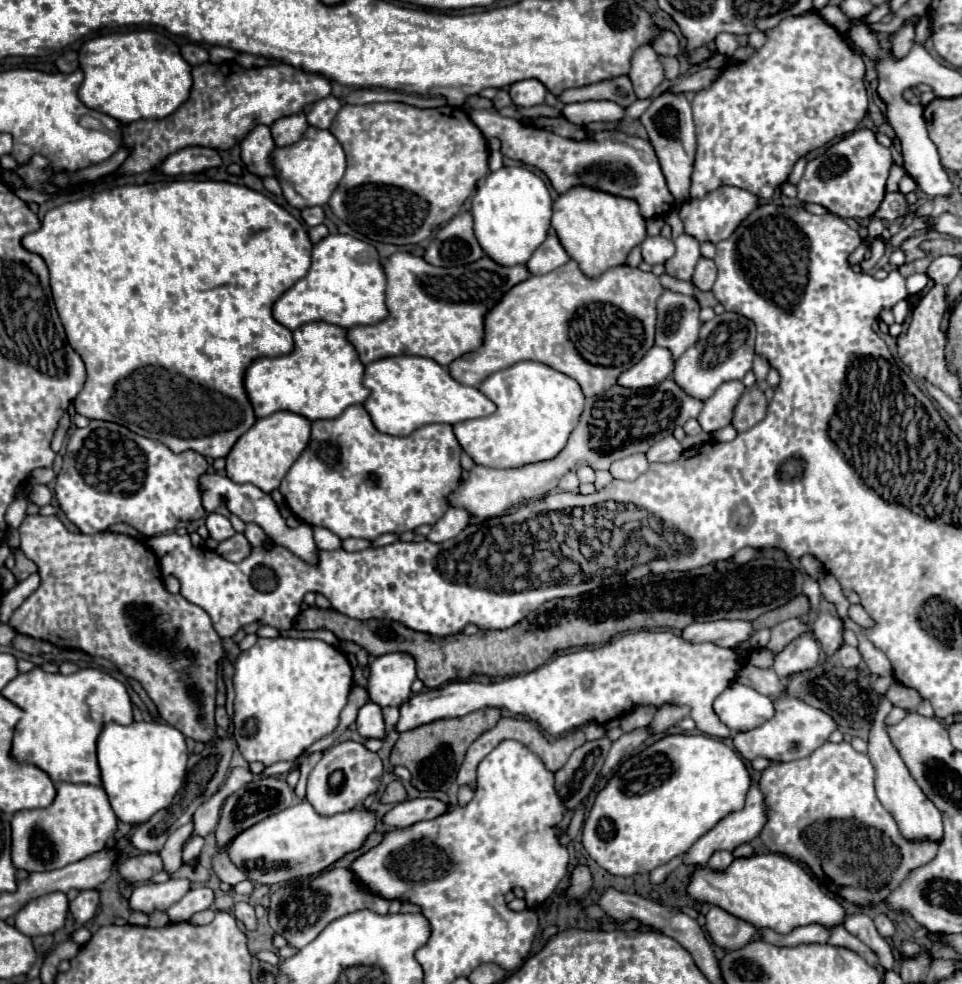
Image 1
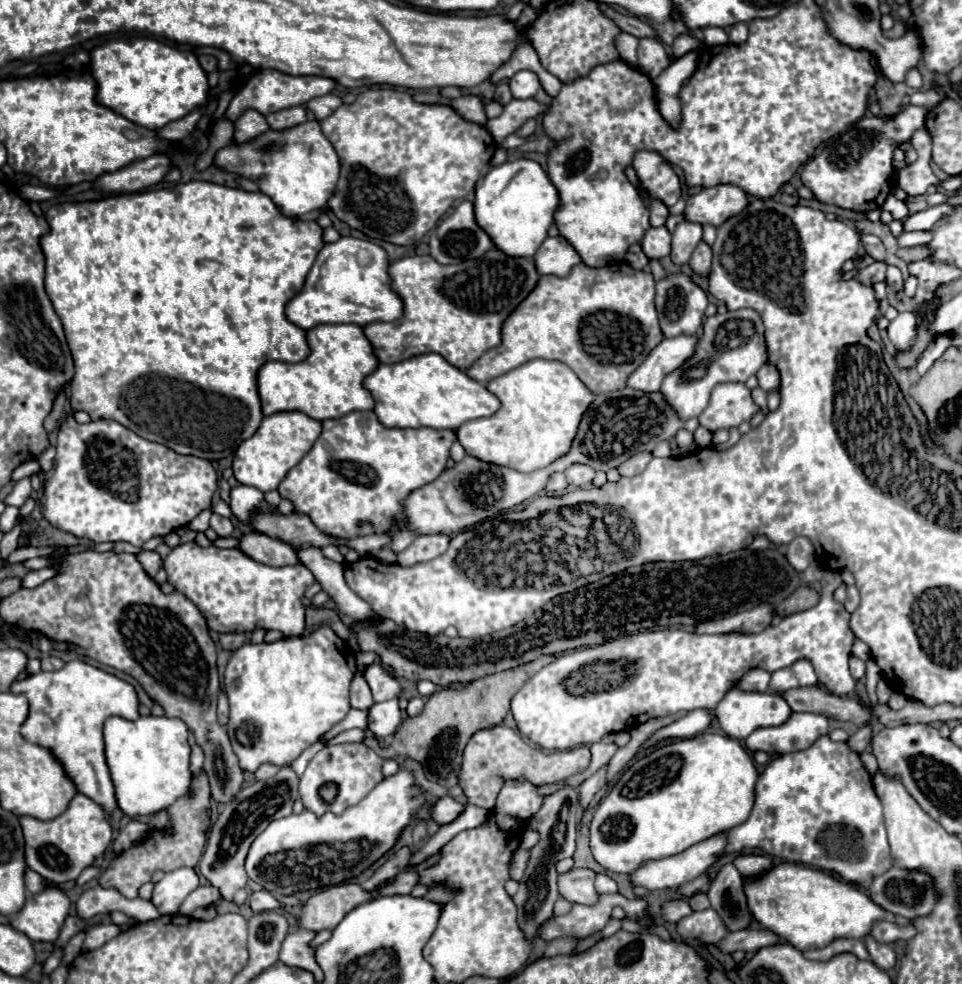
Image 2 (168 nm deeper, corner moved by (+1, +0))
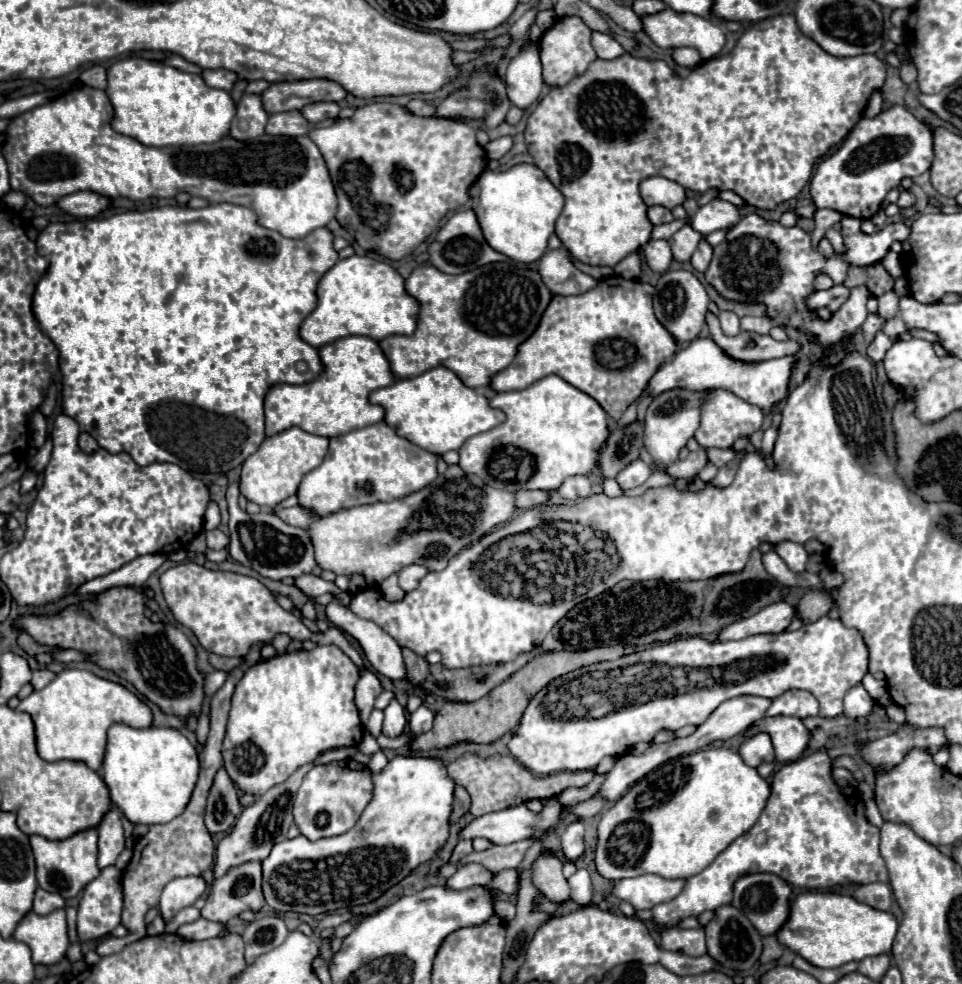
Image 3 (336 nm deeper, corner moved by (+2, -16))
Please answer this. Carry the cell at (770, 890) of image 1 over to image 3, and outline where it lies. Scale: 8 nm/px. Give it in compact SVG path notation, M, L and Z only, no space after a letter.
M802 892L792 900L790 918L776 934L778 940L820 968L838 968L846 962L860 962L868 956L886 954L892 950L898 932L898 920L892 912L872 908L832 892Z

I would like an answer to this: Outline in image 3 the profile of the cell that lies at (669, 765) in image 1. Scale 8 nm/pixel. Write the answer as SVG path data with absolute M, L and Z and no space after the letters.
M704 748L680 758L674 758L640 782L636 782L598 824L596 868L608 880L634 878L642 874L658 874L662 878L690 878L700 874L732 840L748 832L770 798L770 784L756 768L746 766L738 752L728 748Z

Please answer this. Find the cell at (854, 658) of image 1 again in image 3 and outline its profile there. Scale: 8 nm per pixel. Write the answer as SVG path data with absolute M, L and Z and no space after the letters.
M862 684L850 688L844 696L844 716L850 720L870 716L874 708L876 708L876 700L870 698L870 694L864 690Z

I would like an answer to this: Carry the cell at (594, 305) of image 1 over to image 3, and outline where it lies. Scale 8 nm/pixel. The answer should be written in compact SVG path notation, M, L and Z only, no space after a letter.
M610 276L586 294L554 296L540 328L520 346L512 364L492 378L492 388L496 392L524 390L544 376L558 374L598 400L610 418L618 420L642 396L660 364L676 354L674 336L654 316L655 293L648 282Z

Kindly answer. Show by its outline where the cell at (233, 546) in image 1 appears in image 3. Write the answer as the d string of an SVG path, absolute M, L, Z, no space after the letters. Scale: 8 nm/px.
M304 574L304 576L298 576L298 578L296 578L296 586L298 586L308 598L314 600L316 596L330 592L330 588L332 588L334 584L332 584L332 582L324 582L322 578L312 576L312 574Z

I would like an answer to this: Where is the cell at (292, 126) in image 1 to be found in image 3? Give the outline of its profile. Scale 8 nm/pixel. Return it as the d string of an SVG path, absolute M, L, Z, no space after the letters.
M298 110L290 112L278 112L268 118L266 134L274 136L304 136L308 134L310 124L304 120L304 116Z

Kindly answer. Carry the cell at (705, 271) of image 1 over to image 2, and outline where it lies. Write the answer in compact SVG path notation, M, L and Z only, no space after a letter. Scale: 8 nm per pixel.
M701 242L701 244L695 248L689 266L691 266L691 270L693 270L697 276L709 276L709 272L711 272L711 258L713 258L711 248L709 248L705 242Z

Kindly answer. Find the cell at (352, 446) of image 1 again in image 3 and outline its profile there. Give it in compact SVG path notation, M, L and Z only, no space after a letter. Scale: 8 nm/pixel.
M378 422L330 440L324 462L302 478L298 500L312 512L338 512L356 504L376 504L404 498L436 480L436 454L398 436L392 426Z

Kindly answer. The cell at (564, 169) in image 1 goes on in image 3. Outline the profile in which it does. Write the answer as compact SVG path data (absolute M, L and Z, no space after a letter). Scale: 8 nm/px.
M652 176L652 178L646 178L642 184L640 184L640 192L642 192L642 198L648 206L664 206L668 210L672 210L674 206L682 204L684 198L686 198L686 190L674 182L674 180L668 180L664 176Z

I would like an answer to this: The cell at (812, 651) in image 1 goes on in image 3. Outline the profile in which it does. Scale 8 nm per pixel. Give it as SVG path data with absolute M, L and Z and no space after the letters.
M788 690L772 700L772 706L766 710L766 716L818 716L818 702L810 692Z

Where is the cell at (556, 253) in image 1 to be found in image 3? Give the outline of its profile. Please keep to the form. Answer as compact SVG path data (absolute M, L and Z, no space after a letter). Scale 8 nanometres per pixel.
M564 246L556 250L548 250L540 258L538 270L544 276L544 284L548 284L550 292L560 296L584 294L598 284L596 278L584 274L574 266L572 256Z

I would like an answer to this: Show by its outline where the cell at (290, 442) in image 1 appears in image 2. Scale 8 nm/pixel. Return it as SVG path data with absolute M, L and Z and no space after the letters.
M277 412L263 418L257 432L243 440L233 458L233 476L239 484L255 486L263 492L275 490L287 472L311 450L313 442L321 434L321 422L309 418L303 412Z

